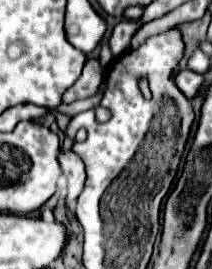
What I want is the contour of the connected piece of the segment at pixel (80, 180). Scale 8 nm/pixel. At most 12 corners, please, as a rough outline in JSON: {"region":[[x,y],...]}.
{"region":[[73,151],[59,155],[59,165],[67,177],[67,209],[85,185],[85,167]]}

